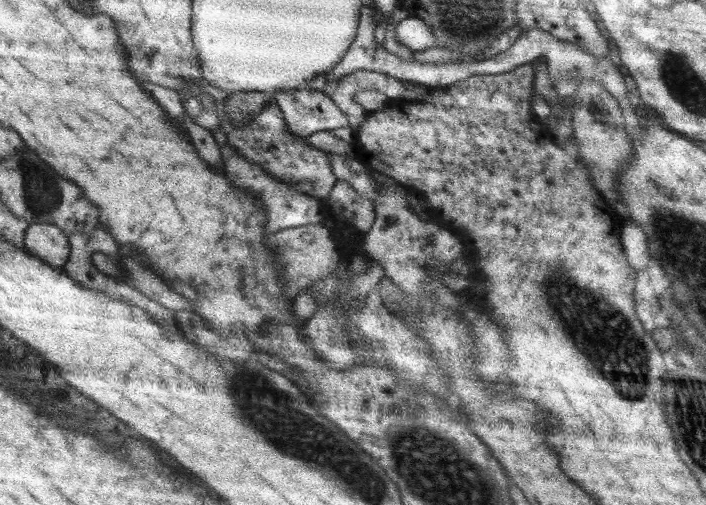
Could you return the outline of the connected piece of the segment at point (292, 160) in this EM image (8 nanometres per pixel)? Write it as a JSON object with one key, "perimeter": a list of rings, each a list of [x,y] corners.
{"perimeter":[[[274,97],[246,128],[228,130],[228,144],[240,156],[258,164],[264,172],[272,174],[275,180],[288,182],[296,190],[312,196],[319,202],[329,197],[332,187],[336,184],[337,178],[332,172],[328,152],[312,148],[306,137],[292,136],[292,132],[288,132],[284,124],[282,110]]]}

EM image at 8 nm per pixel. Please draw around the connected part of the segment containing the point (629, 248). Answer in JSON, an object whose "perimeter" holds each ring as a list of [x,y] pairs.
{"perimeter":[[[629,220],[622,228],[620,242],[629,266],[635,270],[644,270],[650,260],[650,252],[648,252],[648,238],[645,232],[642,232],[642,228]]]}

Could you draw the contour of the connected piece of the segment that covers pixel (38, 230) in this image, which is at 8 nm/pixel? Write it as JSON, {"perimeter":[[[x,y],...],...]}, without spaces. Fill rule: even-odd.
{"perimeter":[[[33,224],[26,229],[25,250],[40,259],[49,266],[62,271],[68,257],[71,246],[66,235],[53,224]]]}

